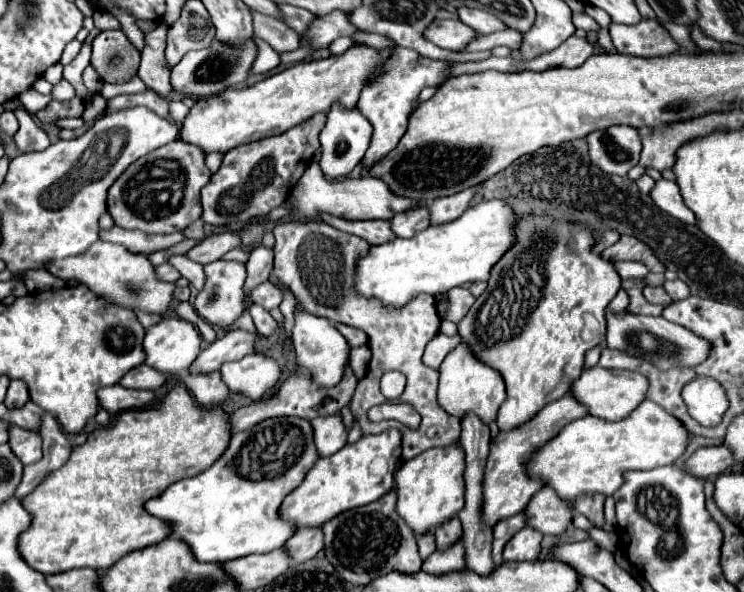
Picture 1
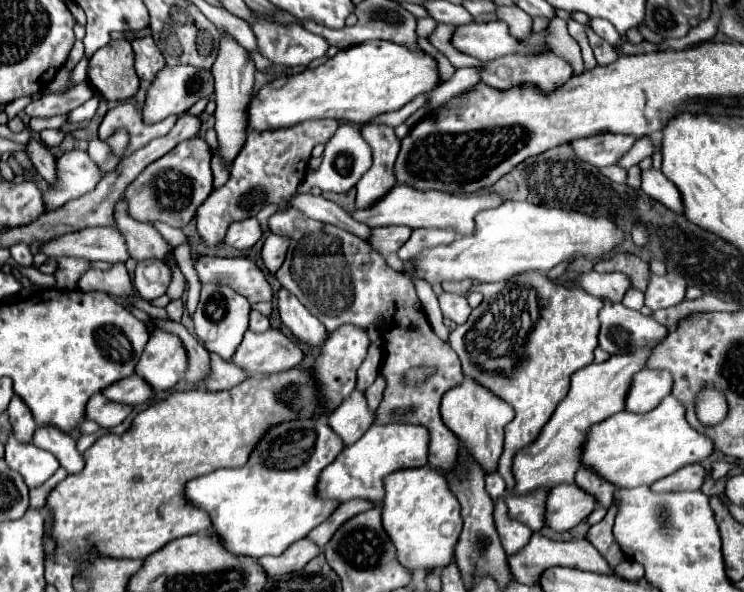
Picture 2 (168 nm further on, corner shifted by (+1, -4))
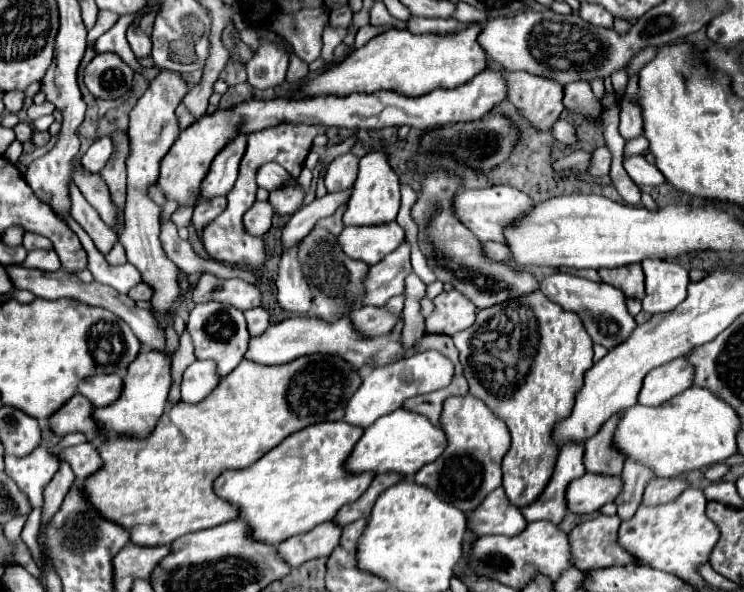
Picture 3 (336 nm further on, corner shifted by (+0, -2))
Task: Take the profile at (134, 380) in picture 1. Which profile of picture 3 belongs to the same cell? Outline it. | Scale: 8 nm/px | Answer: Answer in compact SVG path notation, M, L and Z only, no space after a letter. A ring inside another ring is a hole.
M97 374L89 376L79 384L79 394L87 396L95 406L113 404L123 392L123 378L119 374Z

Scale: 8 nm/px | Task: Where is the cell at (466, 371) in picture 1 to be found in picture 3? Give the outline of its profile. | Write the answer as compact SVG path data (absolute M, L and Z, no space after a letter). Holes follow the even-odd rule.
M473 394L447 398L441 412L441 426L447 436L447 448L435 462L425 464L415 474L415 482L433 488L445 502L463 512L475 510L491 490L501 486L501 460L511 446L509 428Z

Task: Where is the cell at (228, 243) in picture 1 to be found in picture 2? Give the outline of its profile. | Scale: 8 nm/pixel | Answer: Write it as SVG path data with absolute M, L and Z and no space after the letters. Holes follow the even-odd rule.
M248 218L248 220L234 222L234 224L228 228L226 244L228 244L228 246L234 246L234 248L238 248L238 250L246 250L246 248L252 248L260 238L262 238L260 222L258 222L256 218Z

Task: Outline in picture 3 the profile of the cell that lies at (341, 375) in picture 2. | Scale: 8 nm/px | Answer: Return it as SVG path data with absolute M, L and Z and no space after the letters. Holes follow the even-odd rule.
M365 306L359 312L351 312L351 322L365 338L377 338L389 334L399 316L389 314L381 306Z

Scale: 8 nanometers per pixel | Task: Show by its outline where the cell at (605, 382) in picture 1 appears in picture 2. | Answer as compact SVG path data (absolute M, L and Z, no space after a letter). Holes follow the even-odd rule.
M642 370L634 376L626 398L626 410L644 414L672 392L672 376L666 370Z

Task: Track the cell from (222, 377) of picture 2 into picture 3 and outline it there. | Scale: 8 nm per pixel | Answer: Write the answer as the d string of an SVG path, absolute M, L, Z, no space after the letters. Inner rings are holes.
M195 360L183 372L181 400L199 402L207 394L211 394L219 382L221 382L221 376L217 374L217 366L213 364L213 360Z

